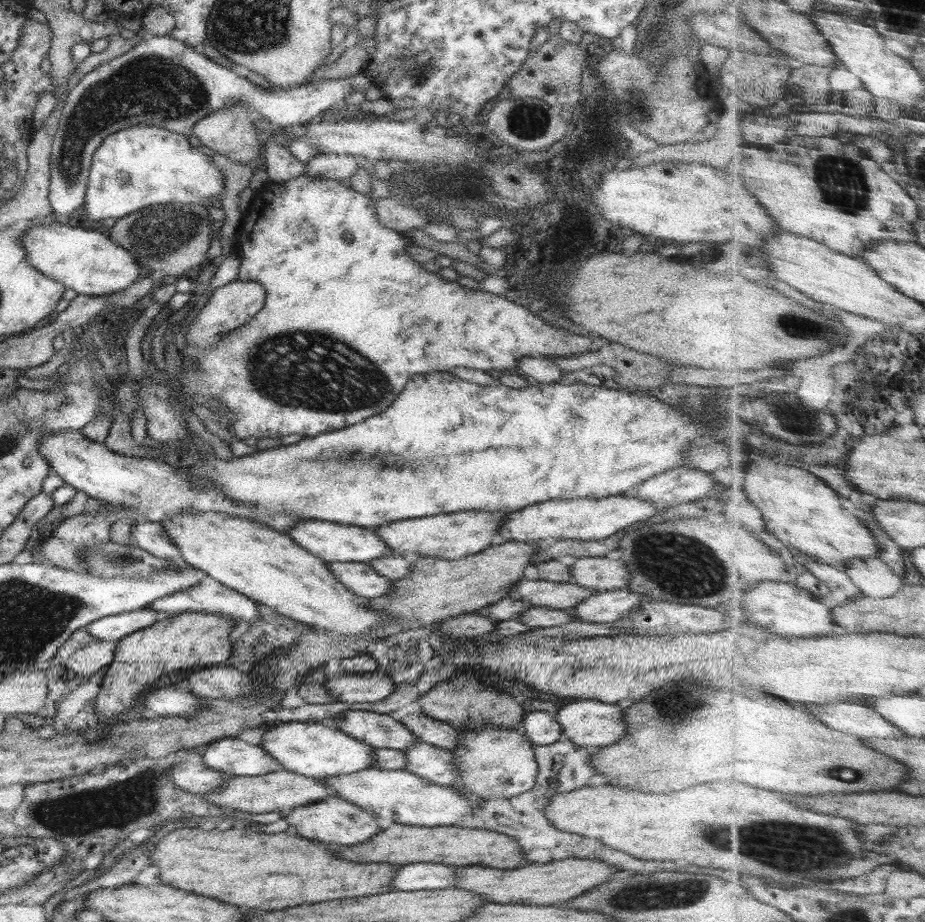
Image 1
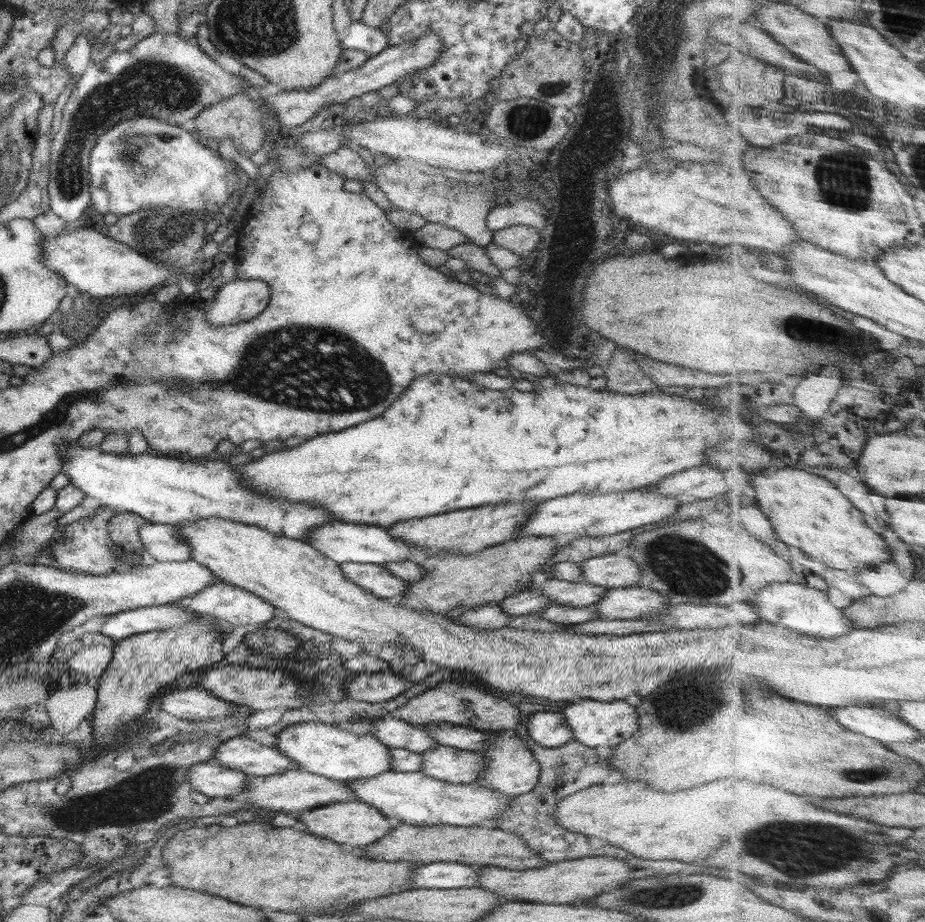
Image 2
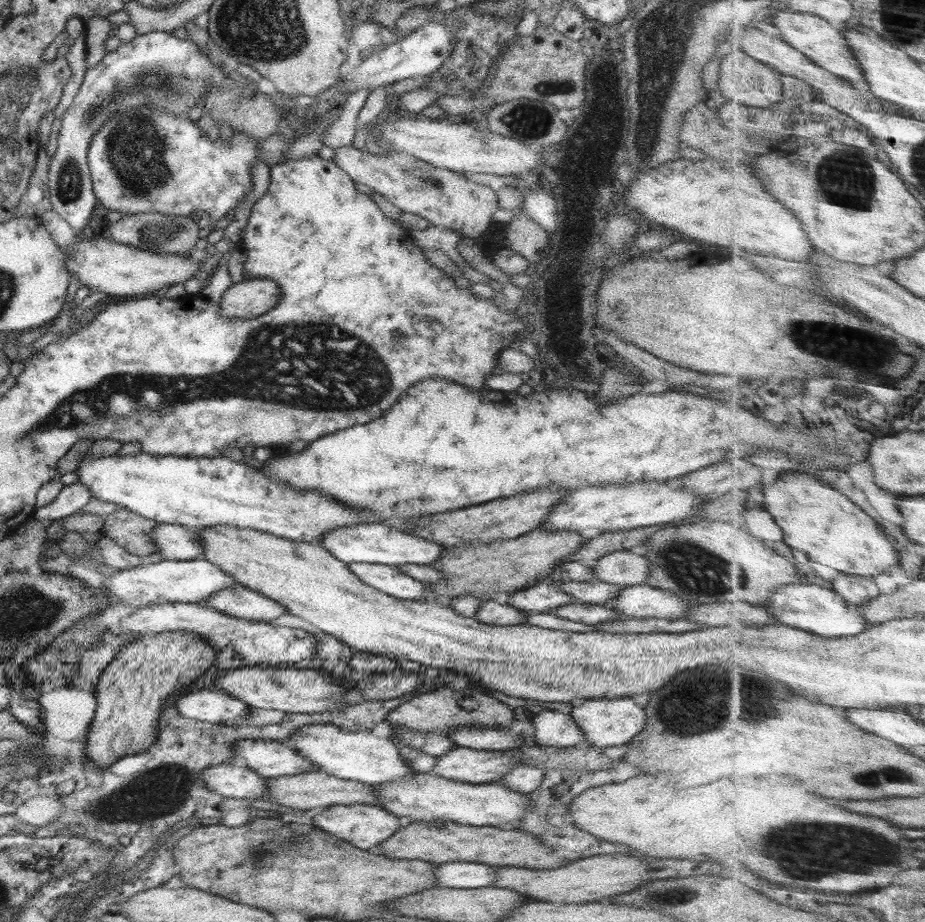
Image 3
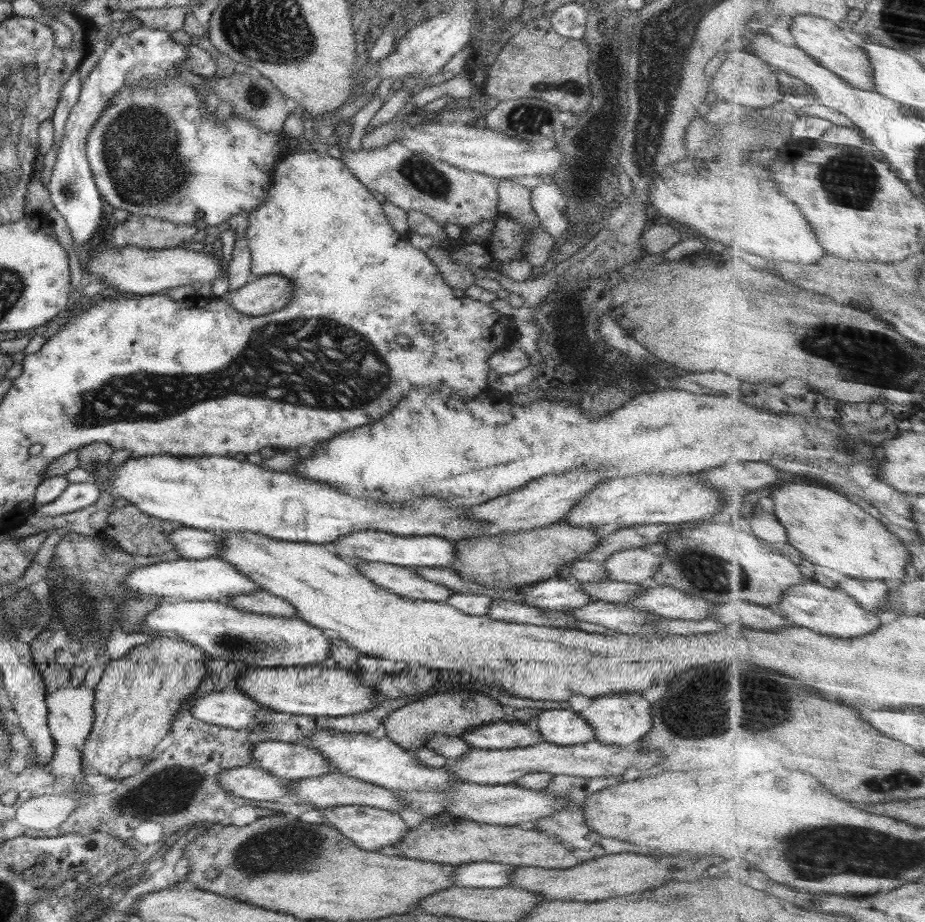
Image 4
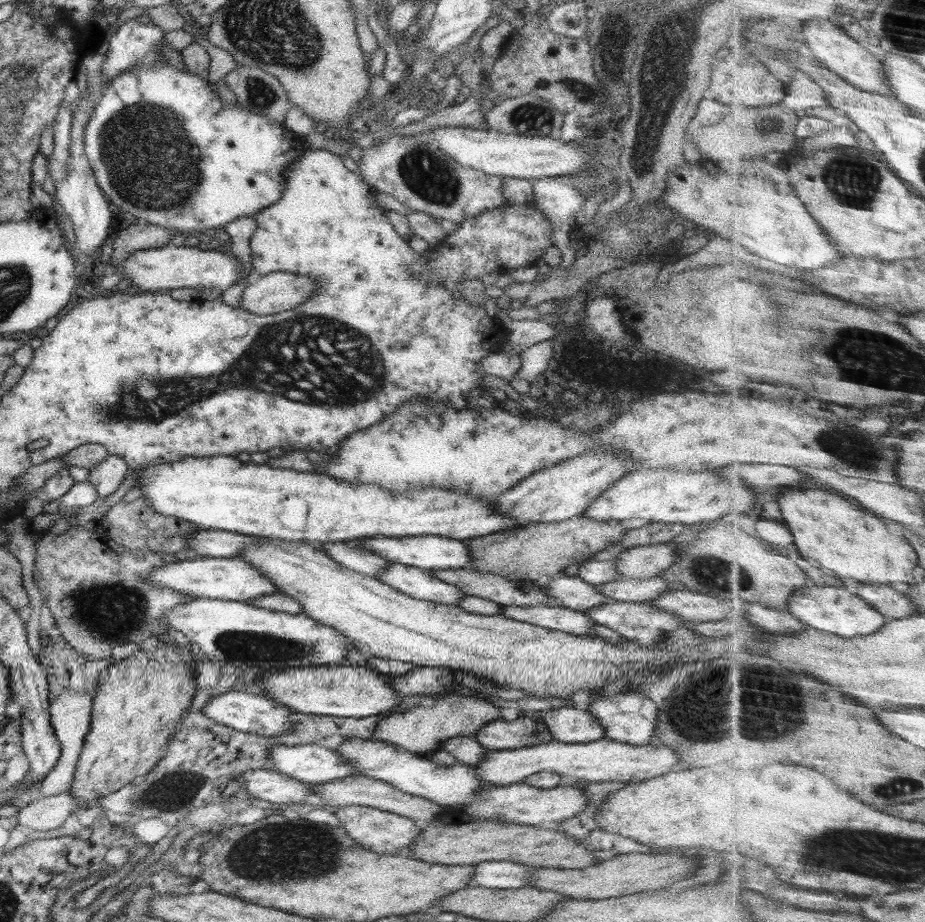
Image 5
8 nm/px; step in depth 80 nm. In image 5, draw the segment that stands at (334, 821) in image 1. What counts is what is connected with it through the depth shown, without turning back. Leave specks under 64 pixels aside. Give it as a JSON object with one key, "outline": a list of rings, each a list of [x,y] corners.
{"outline":[[[348,805],[343,809],[333,809],[340,819],[341,827],[364,848],[377,853],[402,854],[410,856],[409,846],[421,834],[420,827],[416,826],[408,817],[386,812],[379,808]]]}

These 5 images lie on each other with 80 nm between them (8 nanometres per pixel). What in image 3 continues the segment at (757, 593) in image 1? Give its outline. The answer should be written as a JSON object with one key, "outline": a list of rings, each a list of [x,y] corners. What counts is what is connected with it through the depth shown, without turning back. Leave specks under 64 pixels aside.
{"outline":[[[818,584],[784,585],[765,606],[778,622],[816,634],[824,634],[826,637],[854,636],[872,628],[871,622],[863,615],[860,605],[846,604],[846,598],[838,595],[836,590],[823,588]]]}

